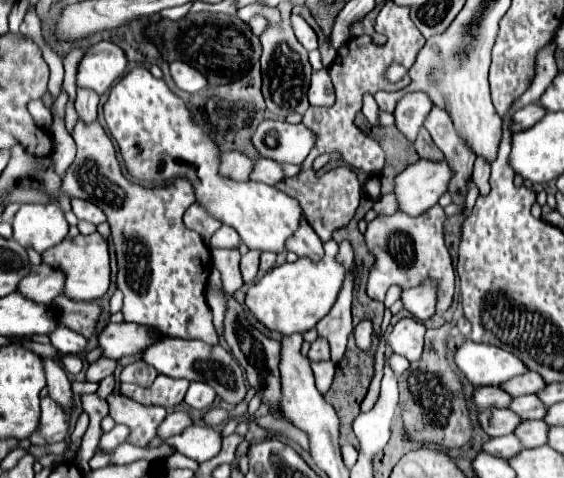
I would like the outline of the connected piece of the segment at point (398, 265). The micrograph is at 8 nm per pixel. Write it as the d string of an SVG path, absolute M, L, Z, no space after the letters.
M437 204L429 212L425 212L425 216L413 218L405 212L397 212L393 216L377 216L375 220L369 222L365 232L365 242L371 254L375 254L375 266L371 268L369 282L367 282L369 298L383 302L389 286L399 284L401 288L413 288L423 278L431 276L441 284L441 298L439 298L437 312L443 314L451 306L455 272L443 236L445 218L447 218L445 210Z

